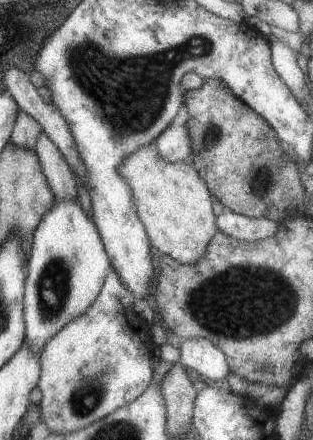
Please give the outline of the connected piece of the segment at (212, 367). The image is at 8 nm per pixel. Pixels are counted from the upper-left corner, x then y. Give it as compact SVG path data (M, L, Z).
M204 338L185 339L177 342L178 363L192 367L196 373L211 381L225 381L229 365L225 355L211 341Z

